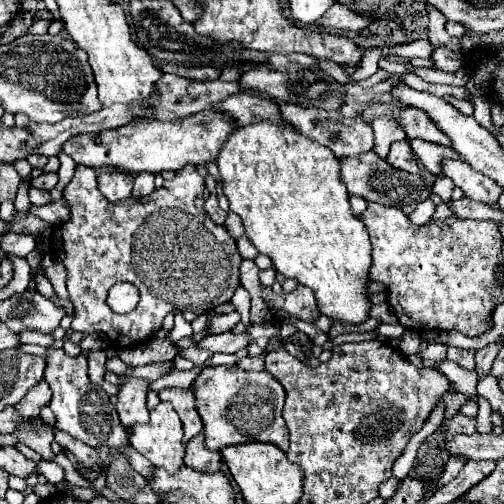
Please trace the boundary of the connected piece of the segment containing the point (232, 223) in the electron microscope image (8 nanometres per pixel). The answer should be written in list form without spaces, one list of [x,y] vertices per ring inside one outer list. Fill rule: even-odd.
[[[228,212],[228,218],[224,222],[224,228],[234,236],[234,238],[240,238],[244,236],[244,226],[242,226],[242,220],[240,216],[236,216],[234,212]]]

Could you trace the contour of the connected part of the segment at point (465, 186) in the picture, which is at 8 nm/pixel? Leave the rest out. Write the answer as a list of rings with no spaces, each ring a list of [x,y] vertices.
[[[446,160],[444,162],[444,174],[454,180],[458,188],[462,188],[464,196],[482,204],[494,206],[502,194],[502,188],[490,180],[488,176],[476,172],[470,168],[470,164],[460,160]]]

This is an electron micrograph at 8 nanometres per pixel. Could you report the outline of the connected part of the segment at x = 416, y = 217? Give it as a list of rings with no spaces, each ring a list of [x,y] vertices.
[[[426,200],[426,202],[422,202],[408,218],[410,218],[412,224],[426,224],[426,222],[432,218],[434,208],[436,208],[436,204],[434,204],[432,200]]]

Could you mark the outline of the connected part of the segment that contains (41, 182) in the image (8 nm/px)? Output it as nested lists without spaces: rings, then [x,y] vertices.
[[[50,172],[50,174],[42,174],[38,178],[32,178],[32,186],[36,188],[44,188],[44,190],[52,190],[58,182],[58,174],[56,172]]]

